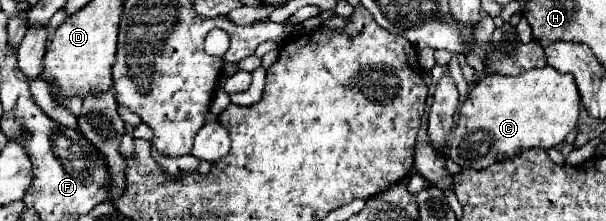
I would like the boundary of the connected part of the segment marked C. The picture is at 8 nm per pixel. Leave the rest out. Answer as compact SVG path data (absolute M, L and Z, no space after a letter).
M535 67L517 77L485 75L469 91L461 107L449 159L461 167L485 169L495 161L509 159L525 149L551 149L565 141L577 129L581 95L573 75L559 73L553 67Z

